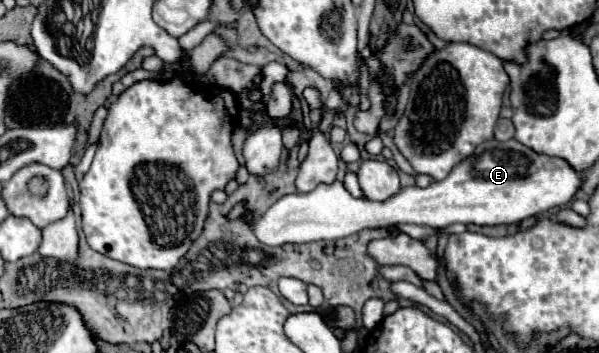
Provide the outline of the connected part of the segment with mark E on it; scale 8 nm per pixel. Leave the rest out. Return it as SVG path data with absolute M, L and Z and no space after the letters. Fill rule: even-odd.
M515 138L507 142L489 140L477 146L473 156L457 164L445 180L433 182L427 188L401 188L385 202L353 198L341 182L333 182L331 186L321 184L307 194L287 194L255 222L255 234L267 246L281 246L289 242L337 240L363 228L389 228L395 224L423 224L431 228L447 228L457 222L479 226L517 224L553 206L567 204L579 184L581 174L561 158L535 154Z

